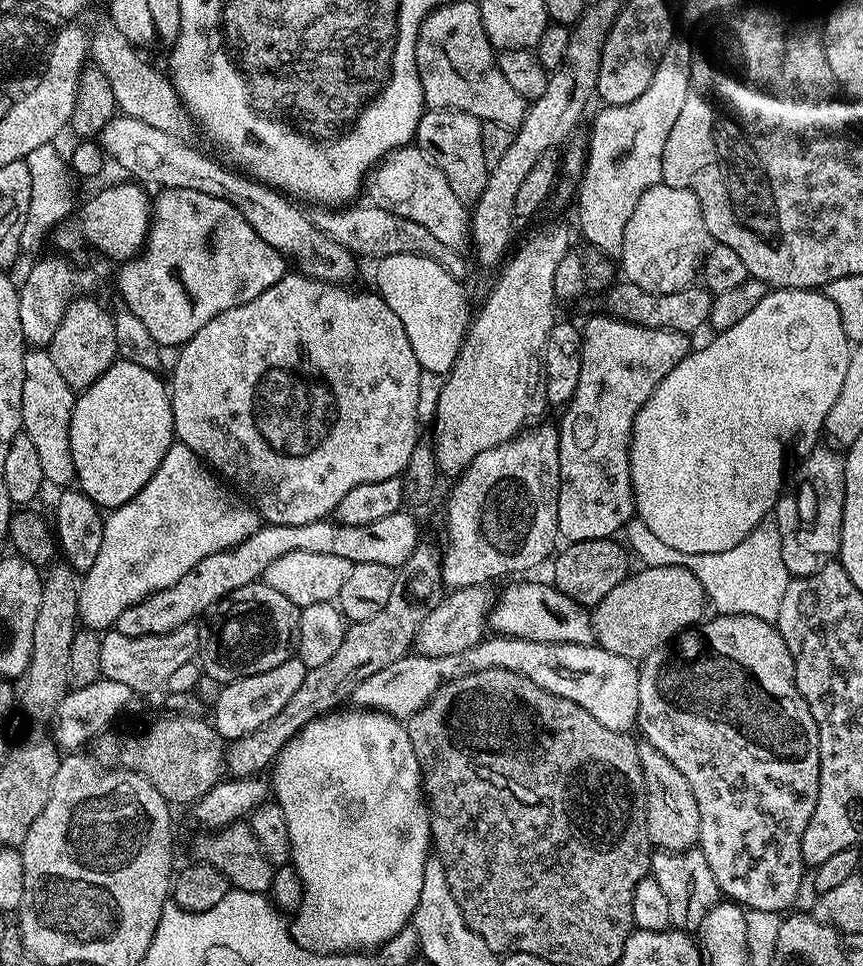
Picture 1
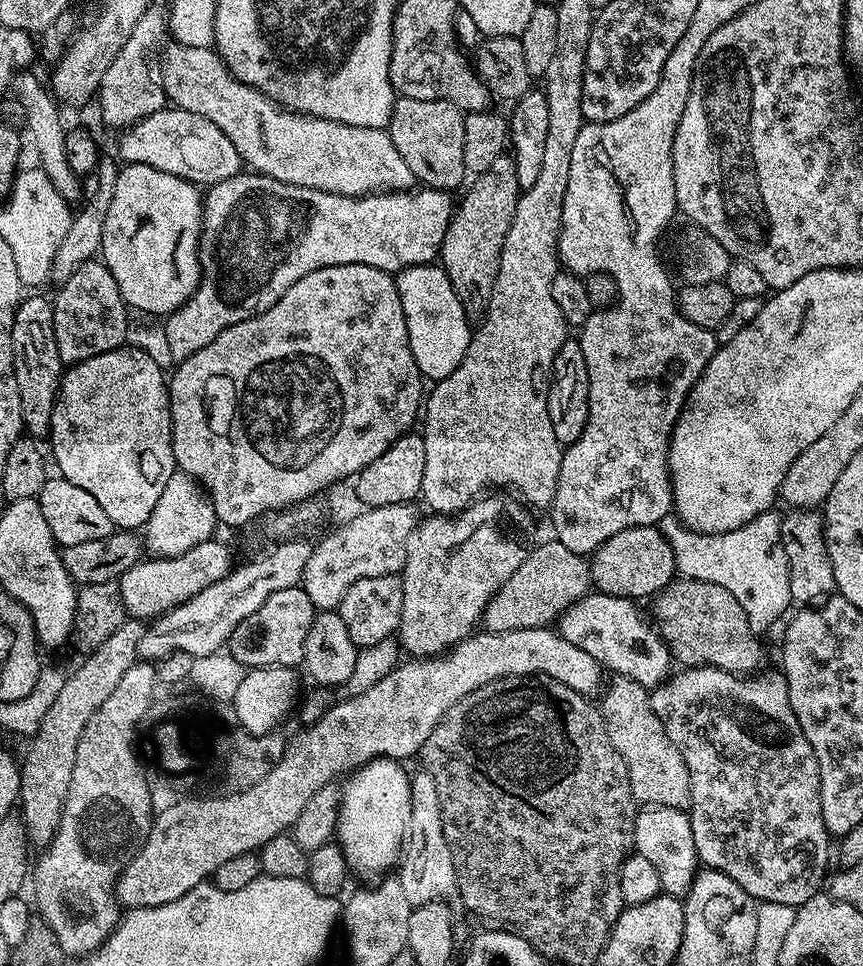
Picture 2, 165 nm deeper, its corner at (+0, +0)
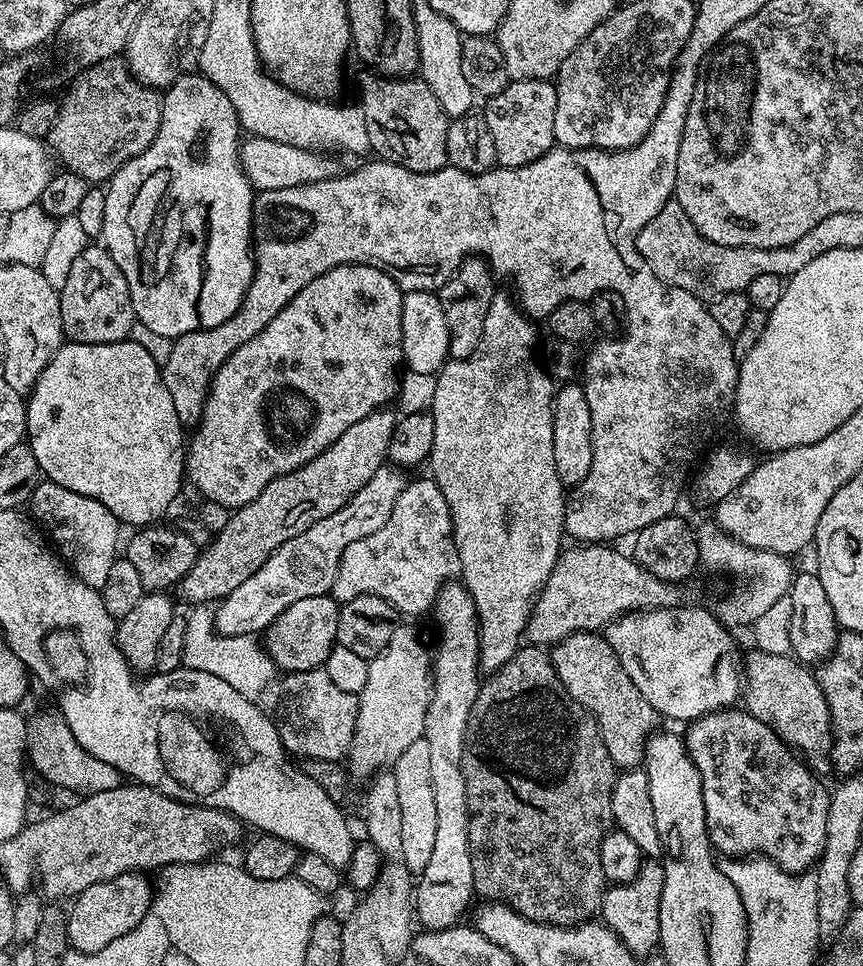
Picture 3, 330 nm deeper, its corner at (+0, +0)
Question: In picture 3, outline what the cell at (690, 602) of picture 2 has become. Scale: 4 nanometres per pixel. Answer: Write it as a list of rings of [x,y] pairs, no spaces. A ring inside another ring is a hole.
[[[757,650],[746,656],[746,687],[742,704],[749,715],[766,722],[778,738],[802,757],[817,776],[827,777],[832,767],[832,719],[824,695],[820,690],[817,673],[795,656],[770,654]]]

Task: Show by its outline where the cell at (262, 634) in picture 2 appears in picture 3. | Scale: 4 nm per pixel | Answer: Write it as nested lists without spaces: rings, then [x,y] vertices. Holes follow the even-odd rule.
[[[331,594],[301,598],[294,606],[286,606],[262,636],[268,657],[276,663],[277,669],[287,674],[323,668],[326,658],[330,658],[330,650],[336,645],[339,613],[340,605]]]

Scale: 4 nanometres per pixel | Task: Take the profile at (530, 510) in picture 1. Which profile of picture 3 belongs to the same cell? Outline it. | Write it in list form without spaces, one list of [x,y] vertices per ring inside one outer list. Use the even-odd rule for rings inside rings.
[[[449,582],[438,594],[434,605],[436,628],[440,631],[440,645],[435,645],[432,662],[432,697],[426,710],[426,722],[422,739],[430,750],[430,786],[434,786],[434,806],[438,817],[434,850],[430,862],[418,874],[414,888],[414,916],[421,929],[433,932],[454,928],[461,923],[468,903],[474,900],[474,866],[470,866],[470,834],[468,833],[468,799],[466,778],[462,767],[464,735],[470,718],[470,710],[480,693],[482,673],[480,670],[480,635],[476,621],[476,607],[472,596],[460,582]]]

